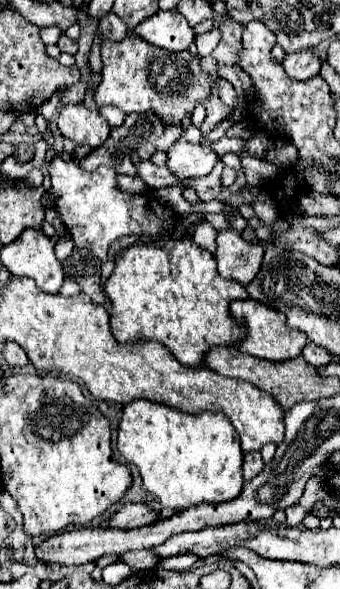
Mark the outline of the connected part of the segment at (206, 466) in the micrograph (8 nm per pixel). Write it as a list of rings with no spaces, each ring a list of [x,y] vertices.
[[[133,400],[123,406],[117,450],[139,468],[143,488],[159,498],[163,508],[185,510],[209,502],[225,502],[243,488],[243,450],[233,424],[223,412],[185,414],[149,400]]]

